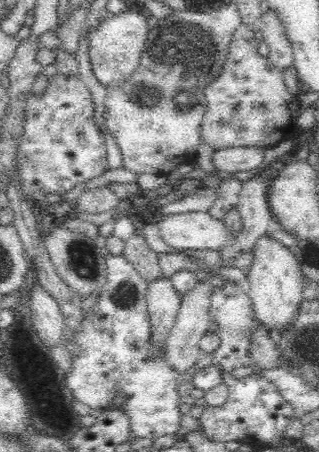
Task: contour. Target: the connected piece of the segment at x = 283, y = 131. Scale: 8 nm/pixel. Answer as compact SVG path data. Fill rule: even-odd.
M242 23L228 47L221 74L206 86L204 94L207 104L201 123L201 141L205 141L215 150L252 146L267 148L300 132L298 100L288 92L283 71L276 68L267 55L260 54L259 45L252 27Z

